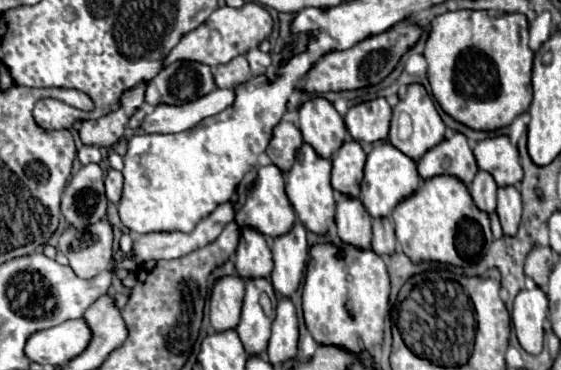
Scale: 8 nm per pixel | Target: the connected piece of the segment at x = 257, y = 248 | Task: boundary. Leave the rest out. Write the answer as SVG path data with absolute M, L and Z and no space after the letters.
M253 227L241 229L239 245L235 251L235 269L243 279L253 275L269 277L269 271L273 271L269 241Z

